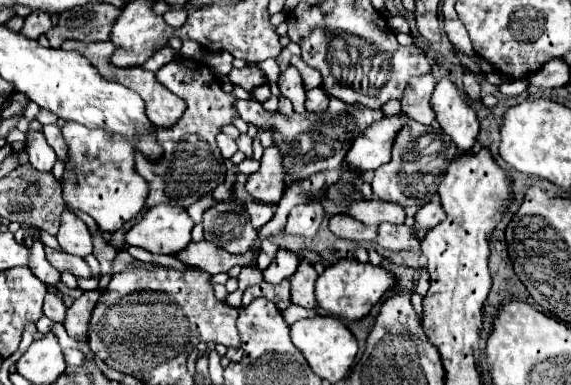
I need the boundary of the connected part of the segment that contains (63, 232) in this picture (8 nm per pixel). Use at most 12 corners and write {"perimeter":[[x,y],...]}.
{"perimeter":[[67,209],[57,241],[65,253],[93,251],[89,227]]}

